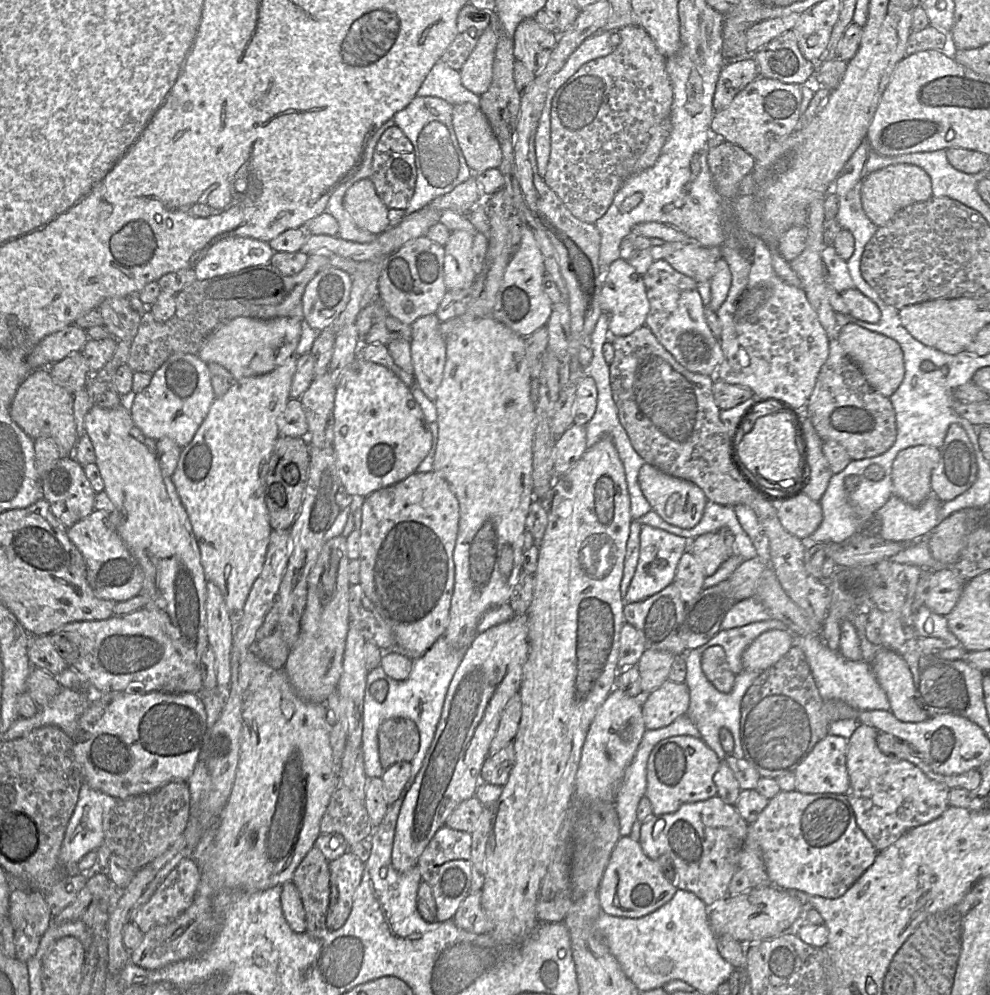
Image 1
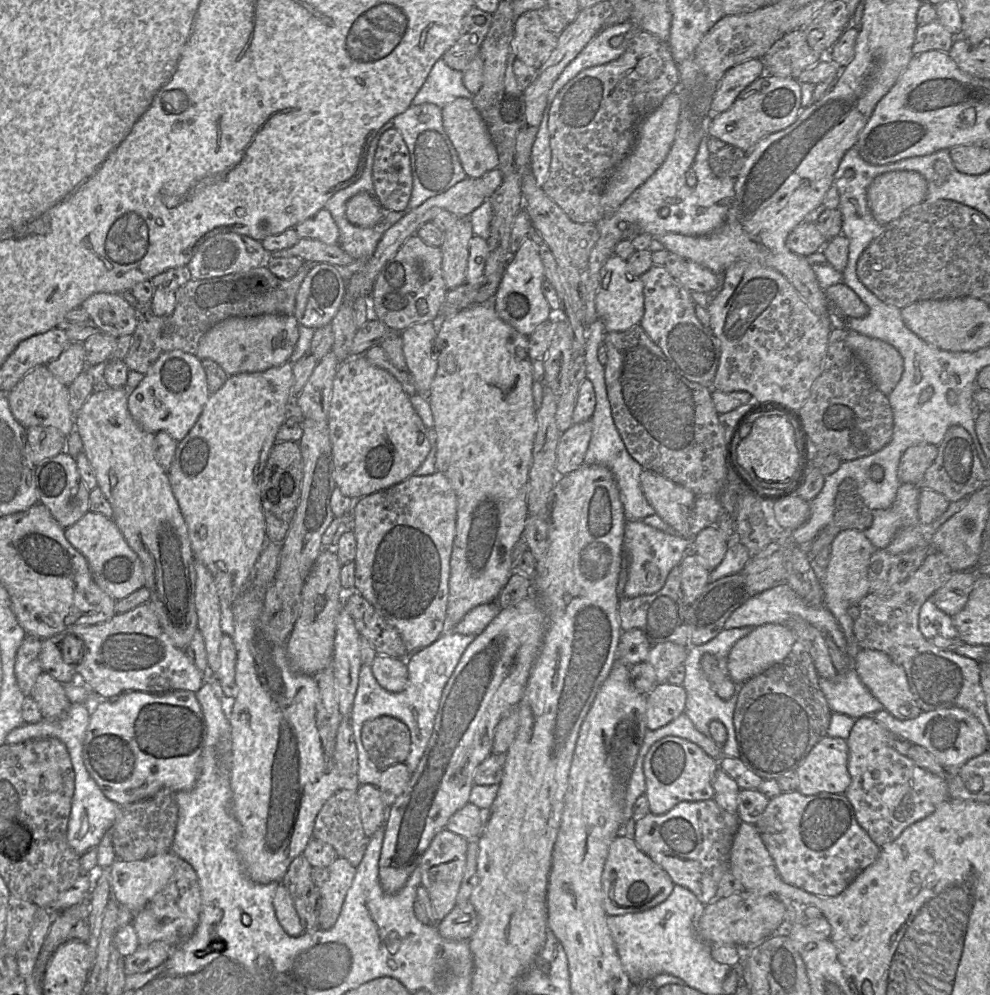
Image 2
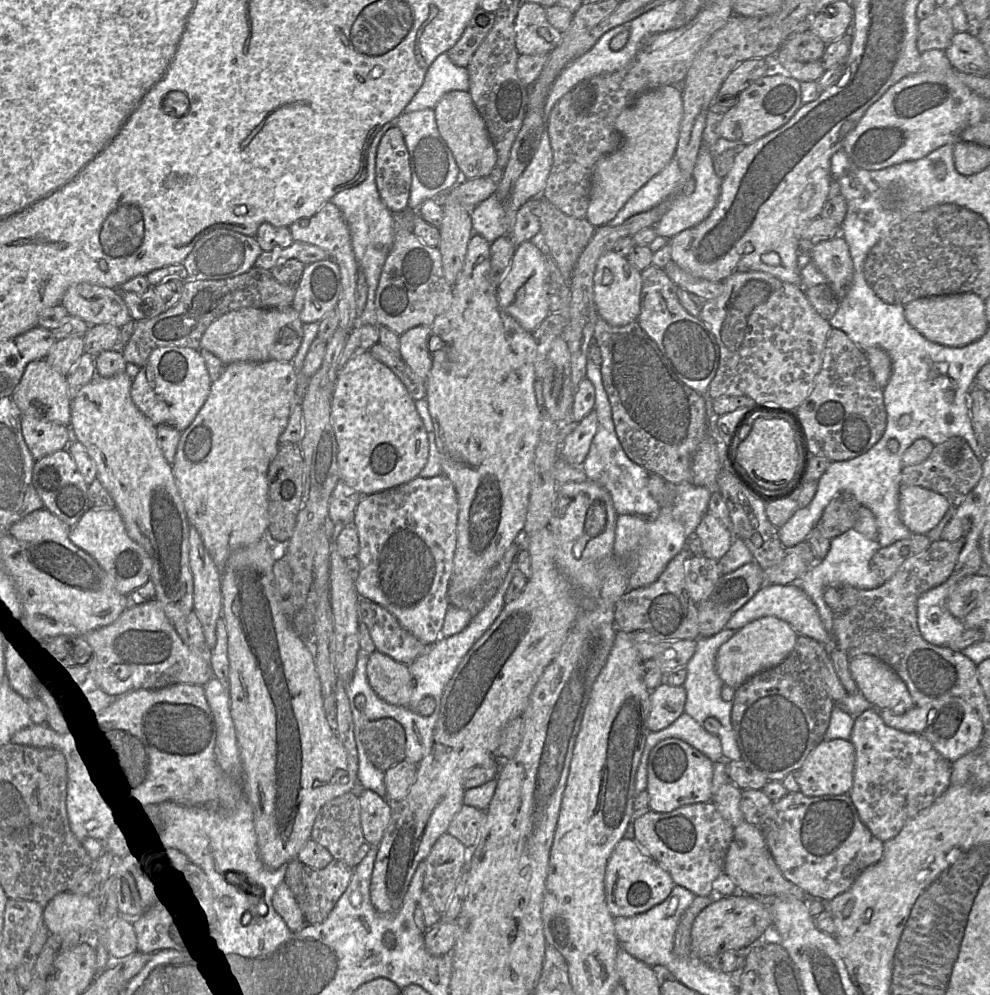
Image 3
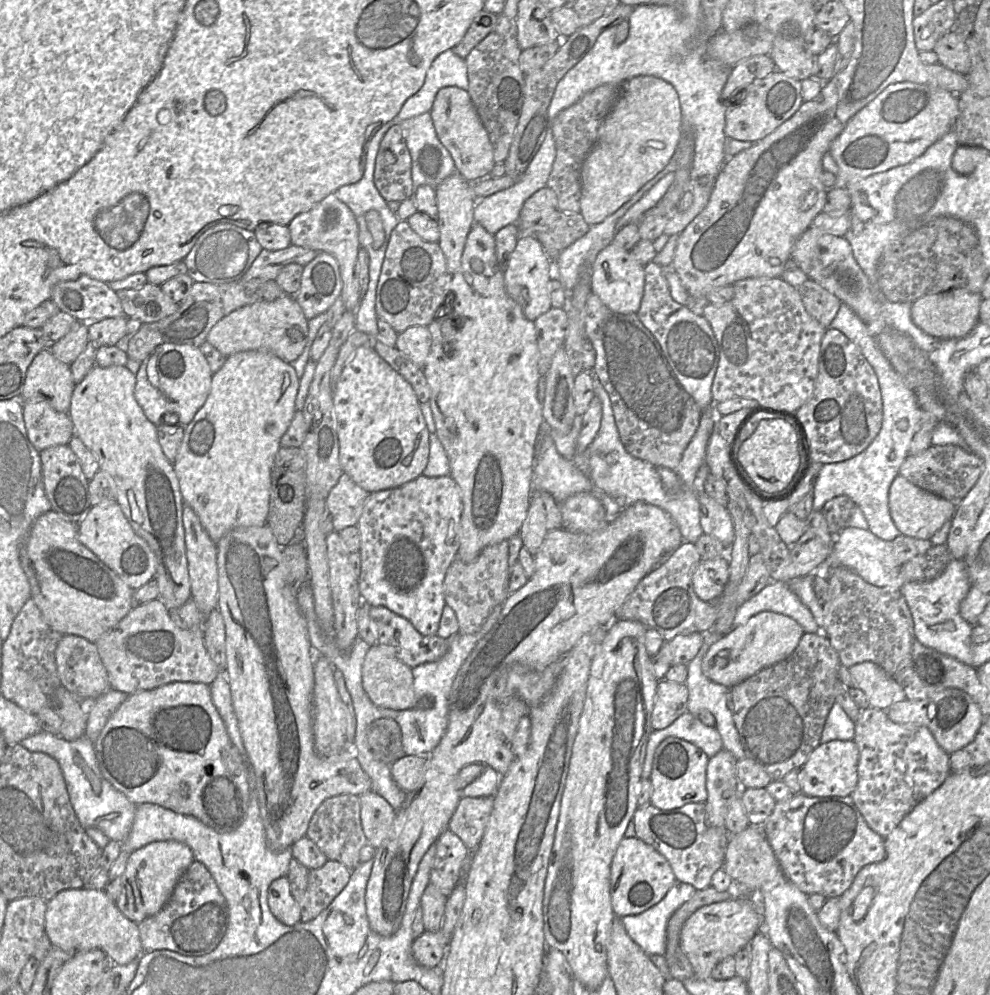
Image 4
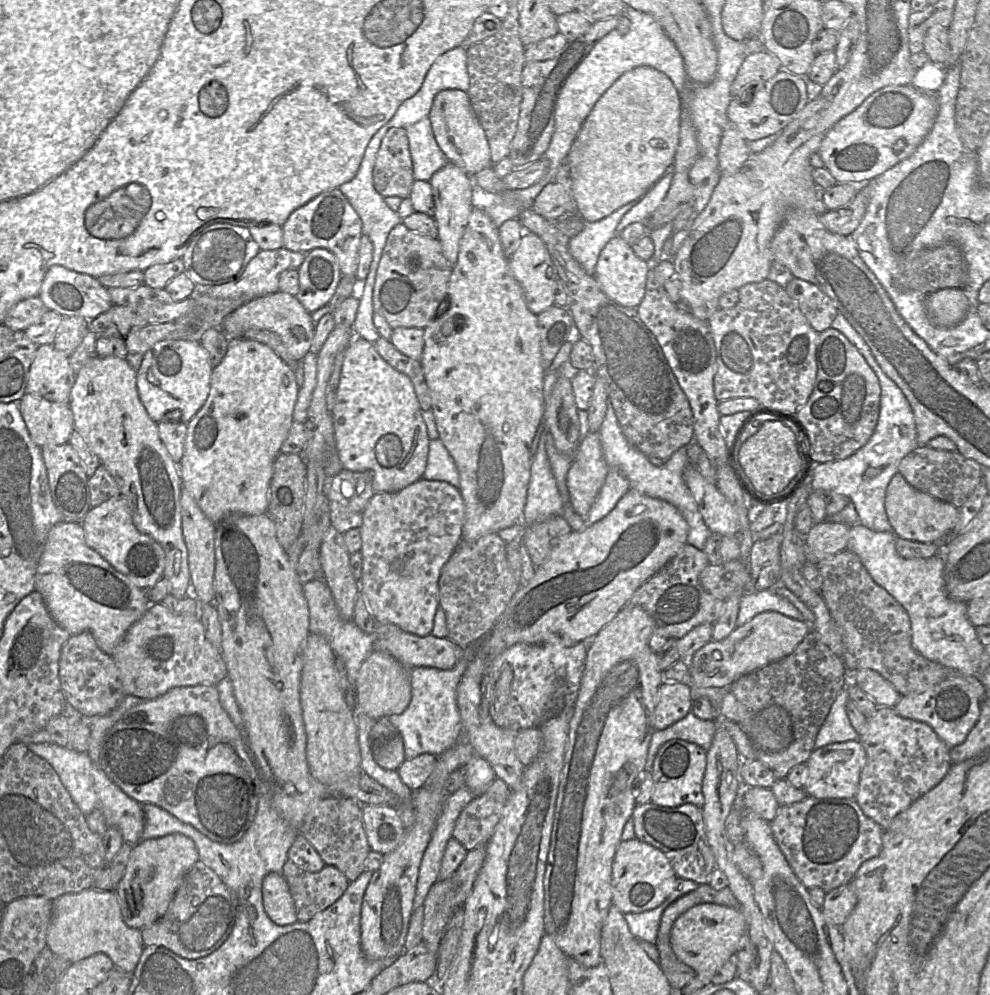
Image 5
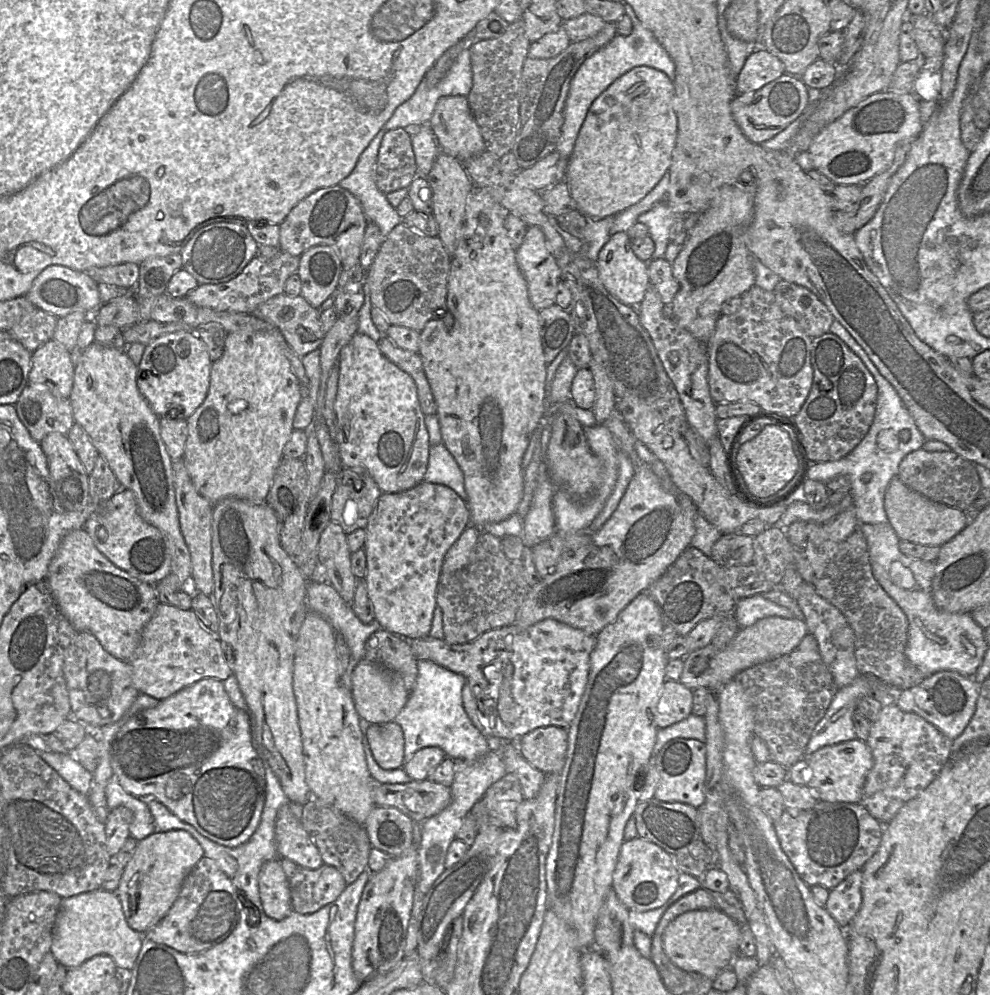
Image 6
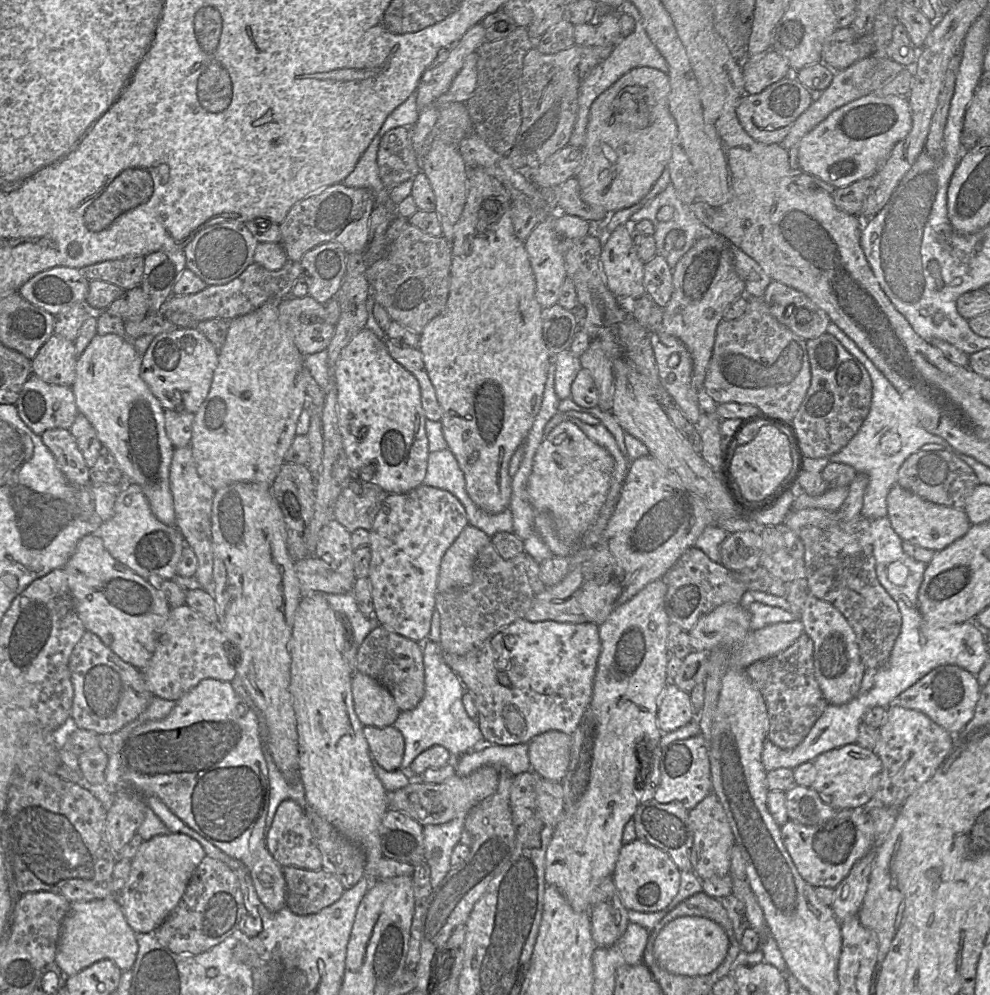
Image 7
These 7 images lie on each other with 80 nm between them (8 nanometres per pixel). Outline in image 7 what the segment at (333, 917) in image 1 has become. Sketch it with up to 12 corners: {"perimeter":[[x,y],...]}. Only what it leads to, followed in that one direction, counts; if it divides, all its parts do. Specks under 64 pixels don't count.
{"perimeter":[[282,867],[286,907],[315,914],[345,891],[338,878]]}

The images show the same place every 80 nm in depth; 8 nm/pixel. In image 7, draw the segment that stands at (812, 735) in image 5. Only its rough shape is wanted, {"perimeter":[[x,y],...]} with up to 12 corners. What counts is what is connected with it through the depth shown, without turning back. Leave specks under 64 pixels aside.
{"perimeter":[[813,640],[746,669],[766,703],[768,739],[801,744],[829,705]]}

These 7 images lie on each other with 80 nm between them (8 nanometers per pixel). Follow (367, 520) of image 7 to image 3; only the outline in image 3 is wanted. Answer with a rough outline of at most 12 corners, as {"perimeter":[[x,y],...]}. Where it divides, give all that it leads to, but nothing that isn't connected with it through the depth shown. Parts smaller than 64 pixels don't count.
{"perimeter":[[341,479],[328,503],[328,518],[353,524],[362,495]]}

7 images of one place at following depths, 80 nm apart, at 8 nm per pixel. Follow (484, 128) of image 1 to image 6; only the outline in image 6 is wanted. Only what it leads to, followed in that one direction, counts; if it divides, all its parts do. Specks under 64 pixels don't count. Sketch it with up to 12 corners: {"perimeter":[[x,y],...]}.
{"perimeter":[[466,96],[441,97],[429,126],[461,162],[486,151]]}

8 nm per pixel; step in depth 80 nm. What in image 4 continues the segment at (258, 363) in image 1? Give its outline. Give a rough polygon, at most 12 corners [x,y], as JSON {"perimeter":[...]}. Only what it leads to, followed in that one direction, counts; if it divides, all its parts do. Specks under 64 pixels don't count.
{"perimeter":[[295,297],[231,312],[206,341],[226,357],[267,350],[290,363],[307,343]]}

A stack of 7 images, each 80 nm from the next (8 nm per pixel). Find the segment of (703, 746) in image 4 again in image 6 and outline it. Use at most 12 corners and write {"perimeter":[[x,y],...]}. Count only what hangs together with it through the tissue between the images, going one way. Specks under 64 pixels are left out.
{"perimeter":[[691,714],[659,729],[652,758],[674,739],[706,744],[704,717]]}

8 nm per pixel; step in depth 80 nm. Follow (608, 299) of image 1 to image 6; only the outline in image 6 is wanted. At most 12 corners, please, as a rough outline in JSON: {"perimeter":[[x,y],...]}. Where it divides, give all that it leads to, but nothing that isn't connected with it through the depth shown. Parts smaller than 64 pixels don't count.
{"perimeter":[[628,234],[611,235],[597,259],[610,294],[638,307],[649,286],[647,263]]}

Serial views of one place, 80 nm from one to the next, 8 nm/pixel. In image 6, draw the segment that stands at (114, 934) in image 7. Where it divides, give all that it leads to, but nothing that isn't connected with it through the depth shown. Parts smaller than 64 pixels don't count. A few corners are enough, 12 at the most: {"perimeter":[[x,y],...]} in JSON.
{"perimeter":[[114,892],[62,898],[51,953],[67,969],[97,955],[132,970],[142,934]]}

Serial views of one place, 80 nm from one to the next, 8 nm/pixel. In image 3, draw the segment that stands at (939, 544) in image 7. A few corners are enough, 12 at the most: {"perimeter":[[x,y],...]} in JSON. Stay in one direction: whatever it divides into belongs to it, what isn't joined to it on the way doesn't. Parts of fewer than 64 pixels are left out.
{"perimeter":[[902,484],[899,516],[914,535],[938,525],[951,503]]}

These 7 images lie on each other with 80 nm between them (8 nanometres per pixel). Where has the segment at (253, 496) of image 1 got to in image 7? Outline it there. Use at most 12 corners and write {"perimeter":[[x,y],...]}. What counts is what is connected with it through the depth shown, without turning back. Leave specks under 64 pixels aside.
{"perimeter":[[279,301],[231,320],[190,447],[272,484],[305,407]]}

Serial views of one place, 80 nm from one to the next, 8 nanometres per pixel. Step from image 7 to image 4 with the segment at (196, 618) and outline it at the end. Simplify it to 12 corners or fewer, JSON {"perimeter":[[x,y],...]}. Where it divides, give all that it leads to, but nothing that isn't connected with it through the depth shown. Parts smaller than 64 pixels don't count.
{"perimeter":[[159,599],[134,605],[95,645],[127,695],[226,675],[202,626]]}

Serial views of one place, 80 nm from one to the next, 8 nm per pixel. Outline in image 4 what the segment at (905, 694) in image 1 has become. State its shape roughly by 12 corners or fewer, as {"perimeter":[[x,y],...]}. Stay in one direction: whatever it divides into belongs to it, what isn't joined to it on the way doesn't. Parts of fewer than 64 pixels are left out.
{"perimeter":[[873,662],[849,671],[870,707],[886,711],[906,699],[903,688]]}

